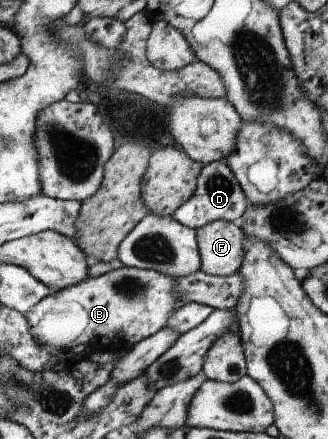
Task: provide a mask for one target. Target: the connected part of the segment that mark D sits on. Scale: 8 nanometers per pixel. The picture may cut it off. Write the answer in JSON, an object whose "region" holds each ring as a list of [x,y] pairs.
{"region":[[[214,161],[204,167],[196,194],[173,214],[173,218],[197,232],[203,226],[219,220],[240,222],[245,210],[248,210],[249,202],[251,200],[246,196],[232,168],[225,161]]]}

